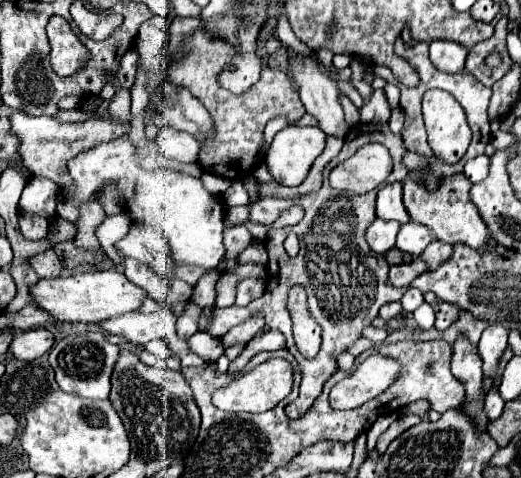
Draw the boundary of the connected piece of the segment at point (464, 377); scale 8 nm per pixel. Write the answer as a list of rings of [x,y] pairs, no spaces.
[[[457,336],[453,342],[453,354],[451,354],[451,374],[459,378],[459,382],[467,390],[467,402],[461,406],[477,424],[479,428],[485,428],[489,424],[485,412],[483,412],[483,362],[479,358],[477,346],[469,342],[467,336]]]

